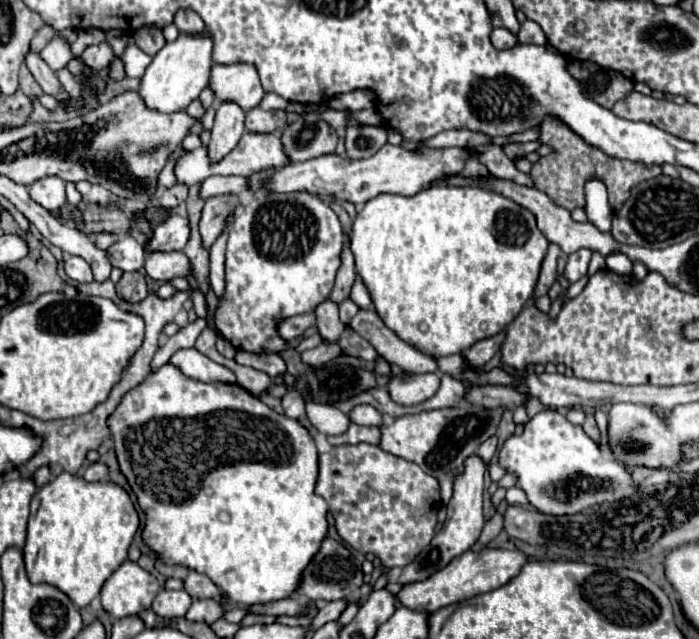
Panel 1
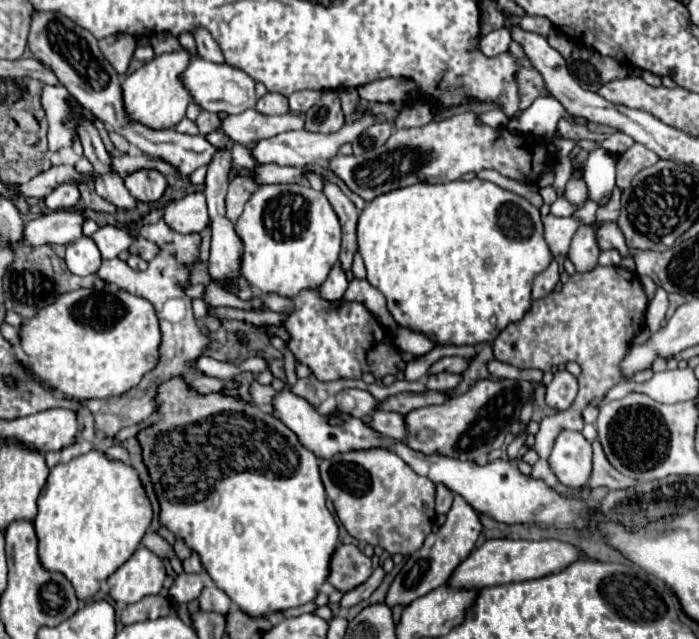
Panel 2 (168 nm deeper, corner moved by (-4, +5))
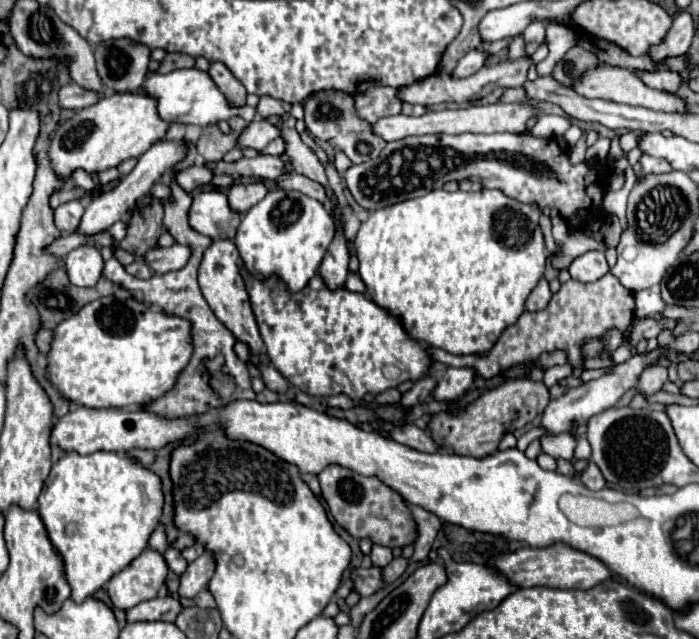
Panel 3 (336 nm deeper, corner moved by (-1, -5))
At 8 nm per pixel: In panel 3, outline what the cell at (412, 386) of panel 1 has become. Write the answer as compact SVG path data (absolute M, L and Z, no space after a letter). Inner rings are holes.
M449 367L435 387L437 401L455 401L473 387L473 369Z

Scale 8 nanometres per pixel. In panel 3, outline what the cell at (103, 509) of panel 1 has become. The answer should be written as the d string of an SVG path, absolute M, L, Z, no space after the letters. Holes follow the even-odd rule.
M97 451L91 455L67 453L51 467L51 473L37 501L37 513L43 519L49 541L63 561L65 579L71 587L71 599L75 603L83 603L87 597L95 595L115 573L125 569L141 555L161 519L161 509L163 495L159 477L147 467L137 465L127 455L107 451Z

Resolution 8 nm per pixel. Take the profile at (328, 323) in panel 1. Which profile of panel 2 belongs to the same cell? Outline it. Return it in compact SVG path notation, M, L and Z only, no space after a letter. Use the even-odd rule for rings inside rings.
M336 261L326 277L326 281L320 285L320 293L322 297L326 297L328 301L338 301L344 297L346 293L346 287L348 287L348 279L346 279L346 273L342 269L342 263Z

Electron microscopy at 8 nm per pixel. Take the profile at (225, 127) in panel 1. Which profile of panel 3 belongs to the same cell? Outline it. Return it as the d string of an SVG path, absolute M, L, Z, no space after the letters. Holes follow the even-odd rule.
M215 239L211 247L207 247L201 267L199 267L199 287L211 311L215 313L215 317L237 337L237 341L247 343L255 355L261 353L263 341L261 341L261 335L255 323L255 315L251 311L245 277L241 275L241 255L231 239Z

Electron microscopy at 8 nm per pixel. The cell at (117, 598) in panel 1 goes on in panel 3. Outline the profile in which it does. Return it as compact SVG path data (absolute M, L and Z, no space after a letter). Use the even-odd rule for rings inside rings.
M145 549L123 571L111 577L107 583L107 593L117 609L127 611L141 601L155 599L159 587L165 583L167 571L169 569L163 555Z

